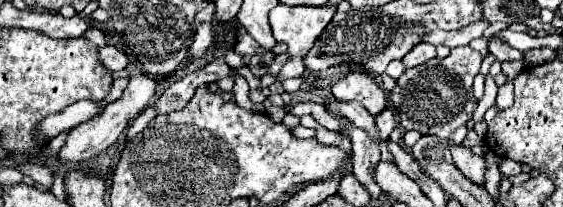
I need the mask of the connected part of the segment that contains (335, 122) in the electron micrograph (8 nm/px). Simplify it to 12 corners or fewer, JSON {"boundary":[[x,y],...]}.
{"boundary":[[298,103],[289,113],[310,115],[320,125],[341,132],[340,120],[331,116],[322,104]]}

